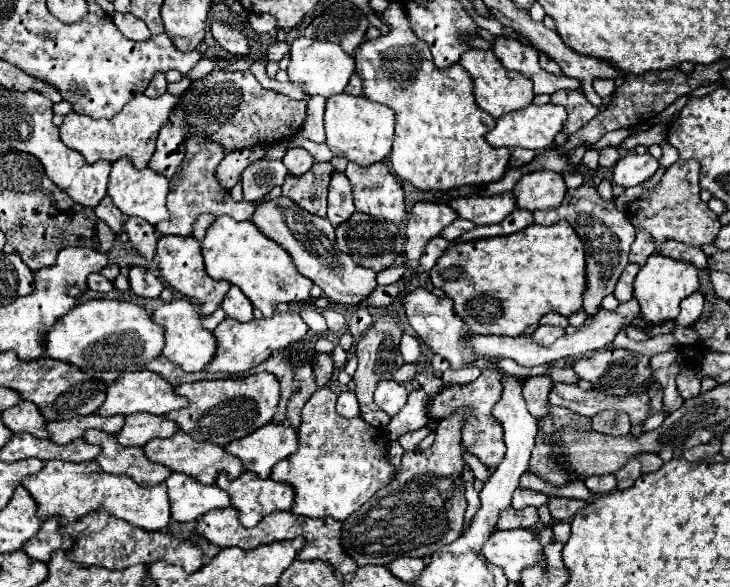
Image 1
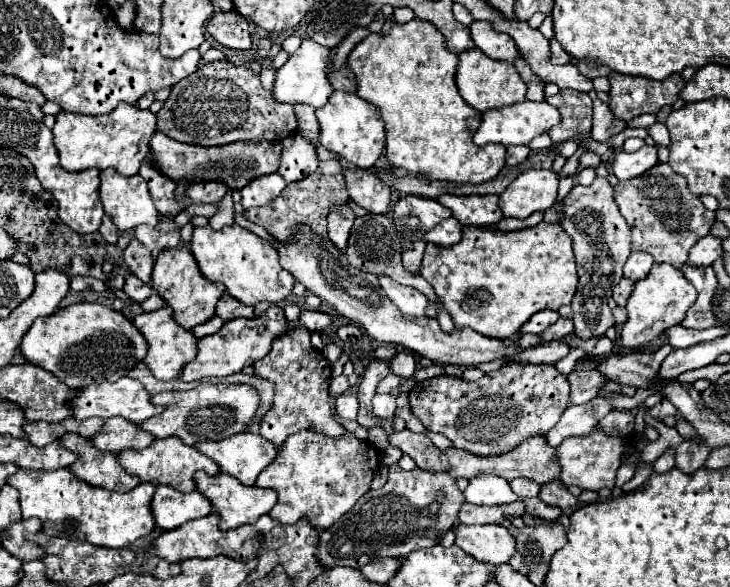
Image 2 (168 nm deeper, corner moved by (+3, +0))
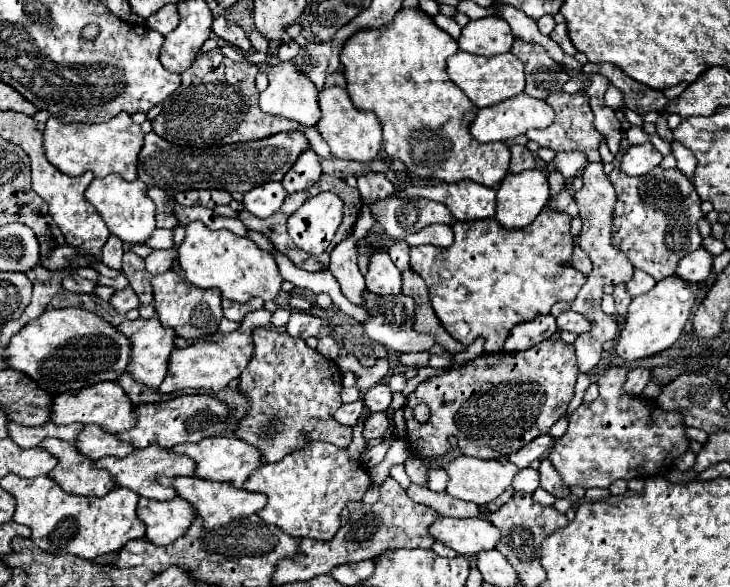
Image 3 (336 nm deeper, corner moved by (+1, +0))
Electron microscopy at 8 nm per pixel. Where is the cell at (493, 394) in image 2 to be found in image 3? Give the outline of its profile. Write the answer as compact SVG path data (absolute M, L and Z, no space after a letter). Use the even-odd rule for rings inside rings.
M559 331L551 335L551 339L523 351L523 353L483 353L473 361L465 361L457 369L449 369L441 375L435 375L423 381L409 397L403 409L407 423L407 445L409 453L419 459L441 457L447 451L453 451L455 445L463 455L477 459L499 459L509 455L511 451L519 451L523 445L531 443L535 437L545 435L553 423L559 421L559 411L563 415L573 397L573 387L577 379L575 367L575 347L561 341ZM419 403L427 403L431 409L429 423L421 425L413 419L413 407Z

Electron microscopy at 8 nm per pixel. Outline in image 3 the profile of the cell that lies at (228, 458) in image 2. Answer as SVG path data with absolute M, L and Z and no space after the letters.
M211 437L211 439L203 439L199 443L183 443L183 445L171 447L171 451L179 453L179 455L187 455L195 461L193 477L207 479L207 481L221 481L221 483L229 483L233 487L243 487L243 483L247 481L251 471L255 471L261 465L259 451L255 451L255 447L243 443L241 439L235 439L235 437Z

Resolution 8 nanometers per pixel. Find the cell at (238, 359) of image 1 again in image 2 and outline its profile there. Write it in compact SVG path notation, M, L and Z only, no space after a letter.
M271 305L263 315L253 319L233 319L227 321L217 333L199 339L199 353L197 357L183 367L181 379L183 381L199 381L203 377L227 377L231 373L239 373L245 367L253 365L273 345L273 339L287 333L287 319L279 305Z

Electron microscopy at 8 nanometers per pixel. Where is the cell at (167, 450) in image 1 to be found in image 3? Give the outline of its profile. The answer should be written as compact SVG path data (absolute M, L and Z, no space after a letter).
M147 447L147 449L135 449L133 453L129 453L123 459L99 459L95 461L97 469L107 469L111 473L111 477L115 479L115 483L119 487L127 487L133 489L139 497L147 497L147 499L155 499L155 501L169 501L175 495L175 491L171 491L169 487L163 487L159 483L159 477L177 477L177 475L191 475L193 467L191 467L191 459L187 459L187 455L171 455L171 451L163 451L161 447Z

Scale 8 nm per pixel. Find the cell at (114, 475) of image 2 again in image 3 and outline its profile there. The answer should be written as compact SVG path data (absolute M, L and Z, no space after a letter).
M43 439L41 449L57 457L57 465L51 469L49 477L65 491L73 495L93 495L101 497L115 487L111 483L111 475L107 471L99 471L91 467L91 459L83 459L79 451L75 451L73 443L61 439Z

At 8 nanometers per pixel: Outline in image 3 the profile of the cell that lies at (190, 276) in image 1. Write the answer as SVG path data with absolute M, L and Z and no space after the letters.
M169 269L161 275L155 275L153 281L153 307L157 311L157 317L163 327L171 327L177 337L183 339L203 339L207 335L213 335L219 331L219 323L223 319L221 311L221 295L215 289L197 289L193 285L187 285L181 281L181 277Z

